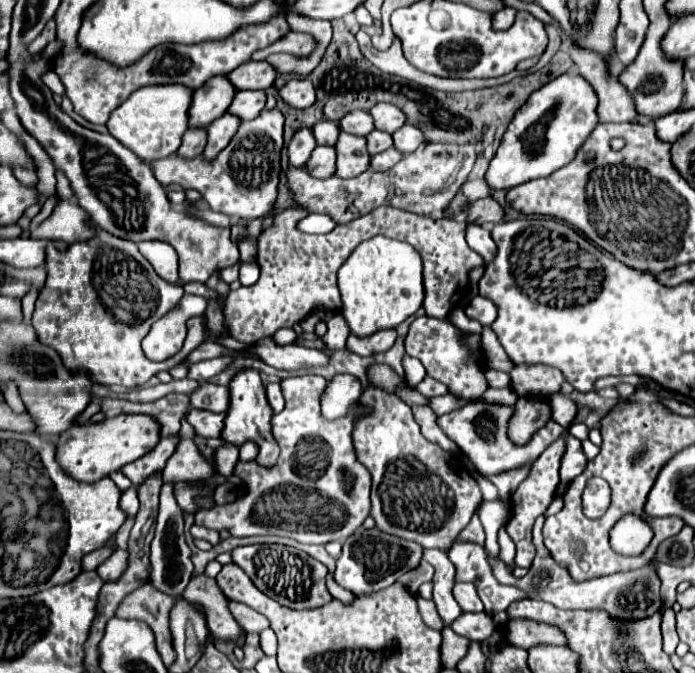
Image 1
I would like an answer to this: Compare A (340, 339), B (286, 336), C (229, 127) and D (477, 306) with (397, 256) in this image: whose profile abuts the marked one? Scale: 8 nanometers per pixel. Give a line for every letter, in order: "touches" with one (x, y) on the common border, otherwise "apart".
A: touches (346, 322)
B: apart
C: apart
D: apart

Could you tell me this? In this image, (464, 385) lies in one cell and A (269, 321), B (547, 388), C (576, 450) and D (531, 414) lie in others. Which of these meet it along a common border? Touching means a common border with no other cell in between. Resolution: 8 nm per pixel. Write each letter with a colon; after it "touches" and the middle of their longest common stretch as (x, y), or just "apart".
A: touches (435, 317)
B: apart
C: apart
D: apart

